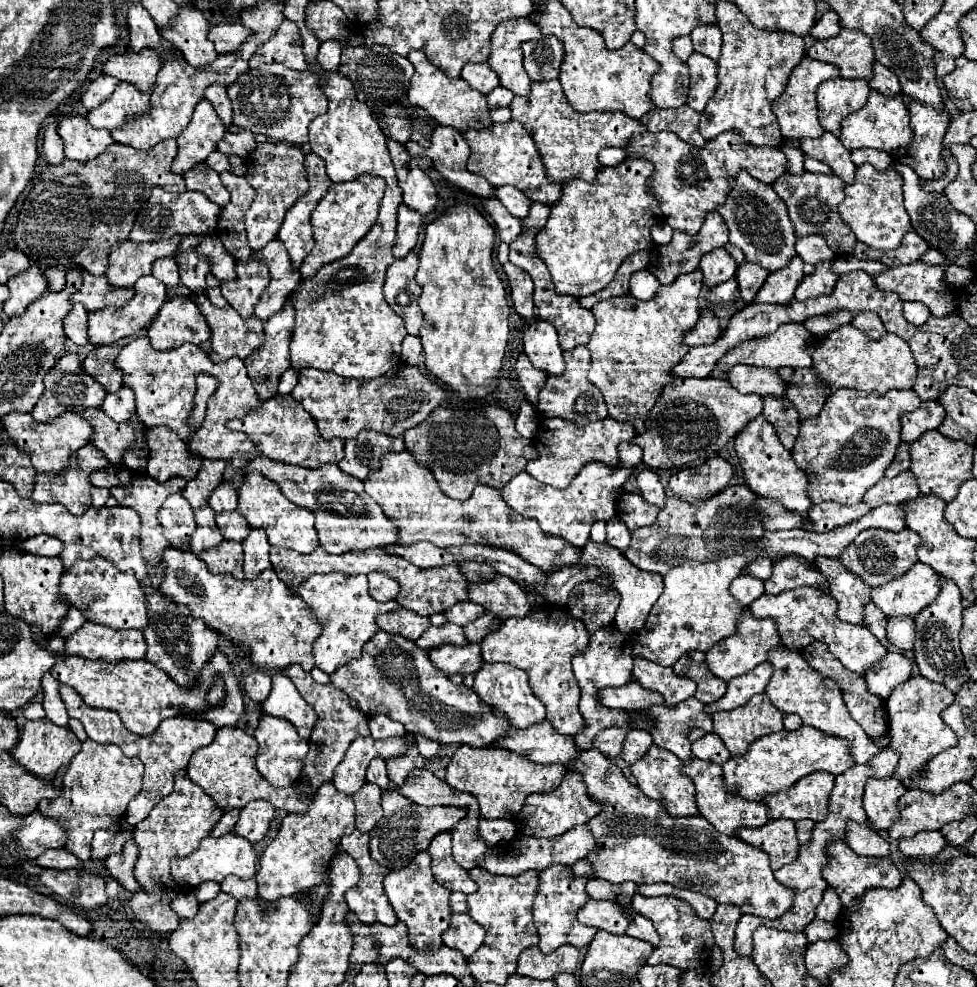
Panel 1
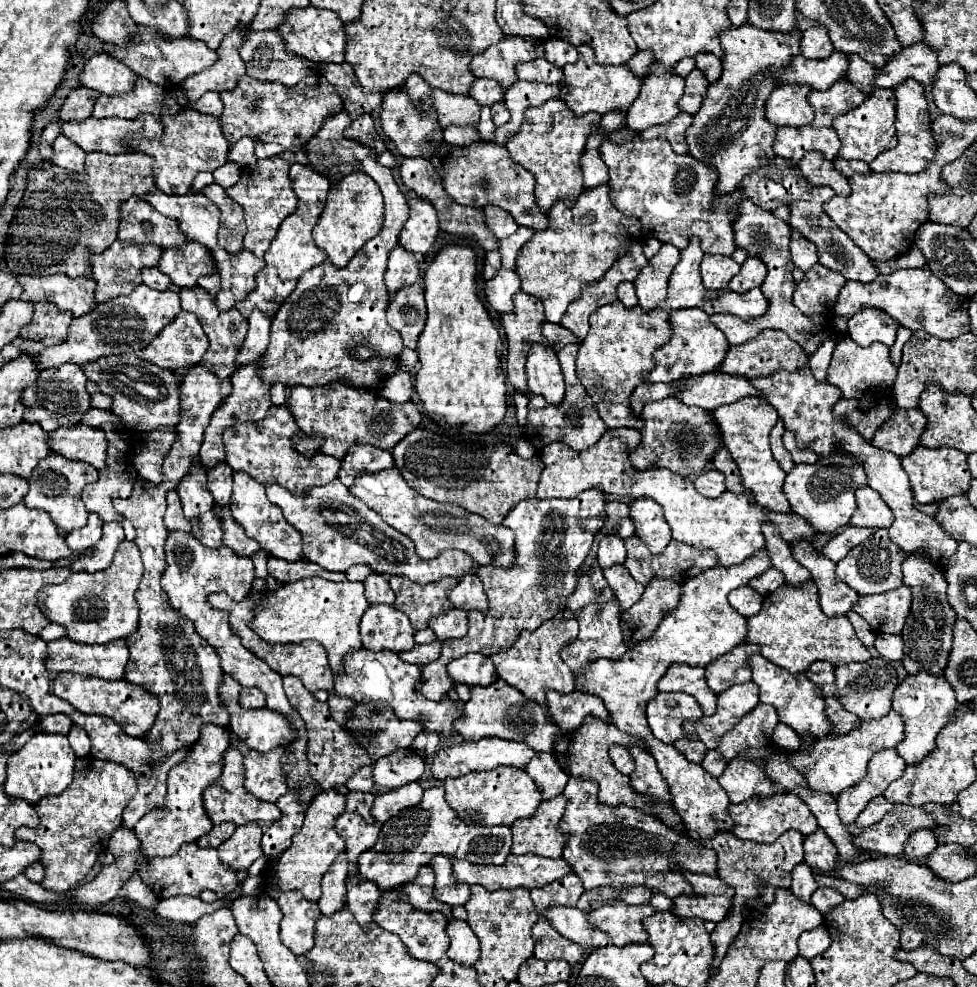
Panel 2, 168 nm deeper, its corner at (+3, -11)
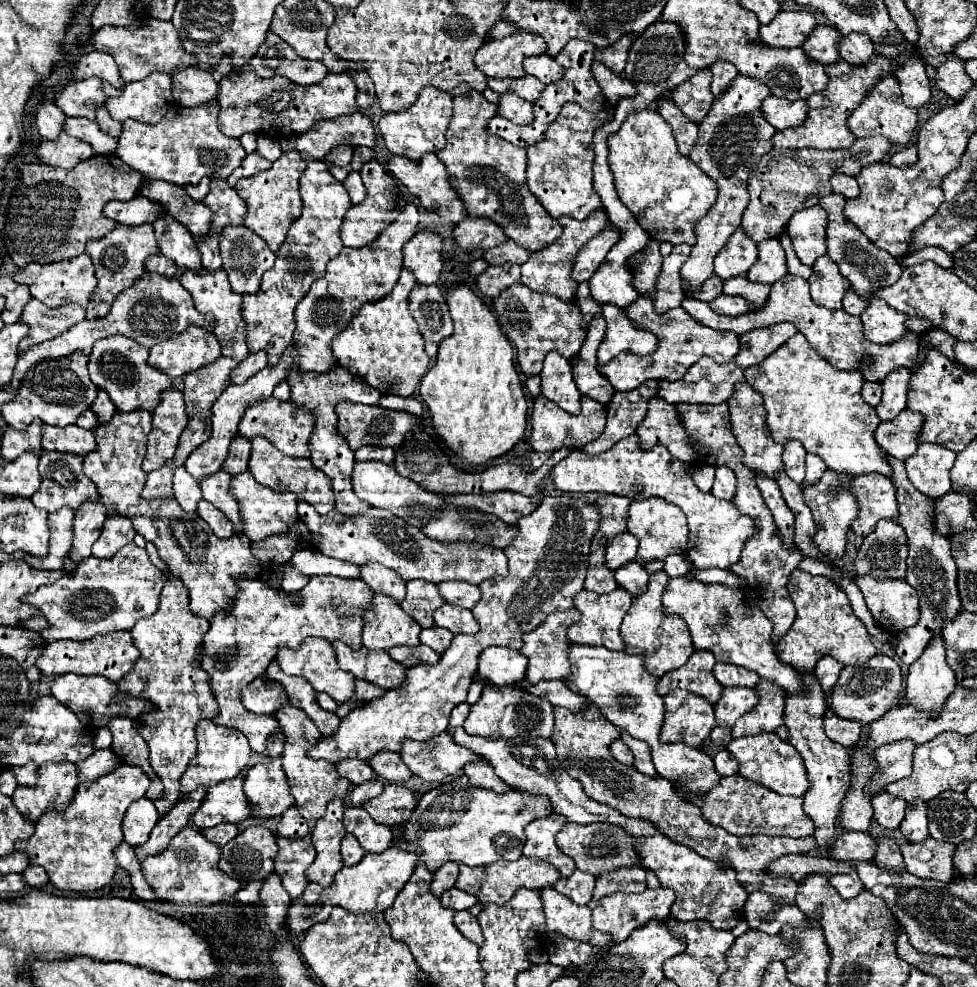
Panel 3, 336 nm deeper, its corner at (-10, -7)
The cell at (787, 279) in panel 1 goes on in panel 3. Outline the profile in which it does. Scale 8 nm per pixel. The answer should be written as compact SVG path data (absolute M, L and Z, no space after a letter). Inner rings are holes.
M719 294L713 302L709 302L711 308L719 314L727 314L727 316L741 316L749 312L749 302L743 300L743 296L727 296L727 294Z

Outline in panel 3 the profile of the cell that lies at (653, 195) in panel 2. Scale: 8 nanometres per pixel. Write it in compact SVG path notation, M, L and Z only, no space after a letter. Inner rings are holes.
M641 110L635 112L635 116L629 116L627 122L619 128L619 132L611 134L607 140L609 146L609 166L615 176L615 188L619 194L619 200L633 212L635 220L641 224L641 228L659 242L671 242L671 244L695 244L695 224L701 220L703 214L715 204L717 200L717 182L709 178L695 162L689 160L689 156L683 156L677 152L675 136L671 126L653 110Z

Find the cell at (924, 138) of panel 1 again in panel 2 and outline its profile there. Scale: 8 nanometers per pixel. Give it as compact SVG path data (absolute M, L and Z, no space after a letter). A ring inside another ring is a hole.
M904 80L894 88L896 94L896 136L898 136L898 146L892 150L882 152L878 158L874 158L868 166L872 172L906 172L906 174L916 174L928 168L928 164L934 160L936 152L936 142L930 132L930 116L928 116L928 106L924 98L922 84L916 80Z

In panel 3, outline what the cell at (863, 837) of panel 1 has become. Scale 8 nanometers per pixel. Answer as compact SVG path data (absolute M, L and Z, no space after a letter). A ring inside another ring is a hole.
M757 734L757 736L733 740L729 744L729 752L733 752L733 756L737 758L739 774L745 776L747 780L759 782L779 794L805 796L805 792L809 788L809 778L807 778L803 760L801 760L799 752L791 744L779 740L777 734Z

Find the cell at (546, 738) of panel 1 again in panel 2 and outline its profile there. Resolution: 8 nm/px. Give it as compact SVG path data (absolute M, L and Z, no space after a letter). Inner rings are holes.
M486 738L486 740L478 740L478 742L460 742L460 744L454 744L454 746L448 746L448 748L438 750L432 756L430 772L432 772L432 778L446 780L450 776L462 776L462 774L468 774L468 772L494 770L496 766L502 766L502 764L522 768L522 766L526 766L530 762L530 758L534 754L536 752L528 744L508 742L508 740L498 740L498 738Z

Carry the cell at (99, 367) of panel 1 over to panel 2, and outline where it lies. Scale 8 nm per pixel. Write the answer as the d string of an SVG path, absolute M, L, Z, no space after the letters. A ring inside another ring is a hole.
M88 382L88 384L86 384L86 390L88 390L88 394L90 394L90 402L92 402L92 406L94 406L94 408L110 410L110 404L112 404L110 396L106 396L106 394L98 392L98 386L96 386L94 382Z

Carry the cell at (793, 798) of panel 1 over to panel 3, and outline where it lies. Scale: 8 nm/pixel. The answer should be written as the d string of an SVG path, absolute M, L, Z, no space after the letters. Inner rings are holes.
M739 774L723 778L707 796L691 798L689 802L697 804L703 816L727 832L735 836L753 836L753 834L767 834L767 836L809 836L813 834L813 822L803 810L803 798L799 796L781 796L763 784L751 782Z

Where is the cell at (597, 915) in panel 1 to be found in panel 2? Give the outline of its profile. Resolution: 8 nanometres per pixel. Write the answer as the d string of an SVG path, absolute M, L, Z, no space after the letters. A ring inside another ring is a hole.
M550 906L544 910L544 918L550 922L554 930L560 932L560 936L580 944L582 948L600 948L608 944L606 932L590 928L588 914L578 908Z

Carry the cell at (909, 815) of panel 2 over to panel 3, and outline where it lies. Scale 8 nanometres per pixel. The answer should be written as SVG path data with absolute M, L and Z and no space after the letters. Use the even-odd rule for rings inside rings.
M843 832L833 846L829 848L829 854L835 860L871 860L877 852L877 842L869 832Z

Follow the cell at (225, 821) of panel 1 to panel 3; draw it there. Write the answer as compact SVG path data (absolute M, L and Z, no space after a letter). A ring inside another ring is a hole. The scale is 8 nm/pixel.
M217 824L213 828L205 828L201 834L209 842L215 842L219 846L225 846L231 838L235 838L239 834L239 826L237 824Z

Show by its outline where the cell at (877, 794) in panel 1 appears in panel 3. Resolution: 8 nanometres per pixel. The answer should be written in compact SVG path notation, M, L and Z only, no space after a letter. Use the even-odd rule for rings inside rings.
M881 792L871 800L873 804L873 820L879 822L885 828L899 828L903 816L905 816L905 800L899 800L897 796L891 796L889 792Z

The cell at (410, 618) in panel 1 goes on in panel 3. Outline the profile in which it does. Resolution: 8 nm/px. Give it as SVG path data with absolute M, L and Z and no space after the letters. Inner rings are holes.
M377 594L363 626L363 646L371 650L389 650L399 644L417 646L419 632L421 626L395 600Z

